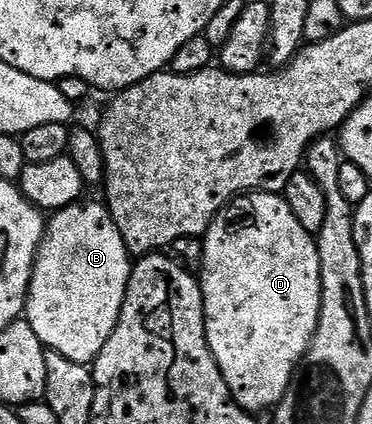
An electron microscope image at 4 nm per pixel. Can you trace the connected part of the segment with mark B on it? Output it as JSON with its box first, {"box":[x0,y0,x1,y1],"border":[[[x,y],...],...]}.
{"box":[24,203,134,365],"border":[[[84,203],[71,204],[47,217],[24,316],[47,351],[91,365],[116,328],[134,260],[107,207]]]}

